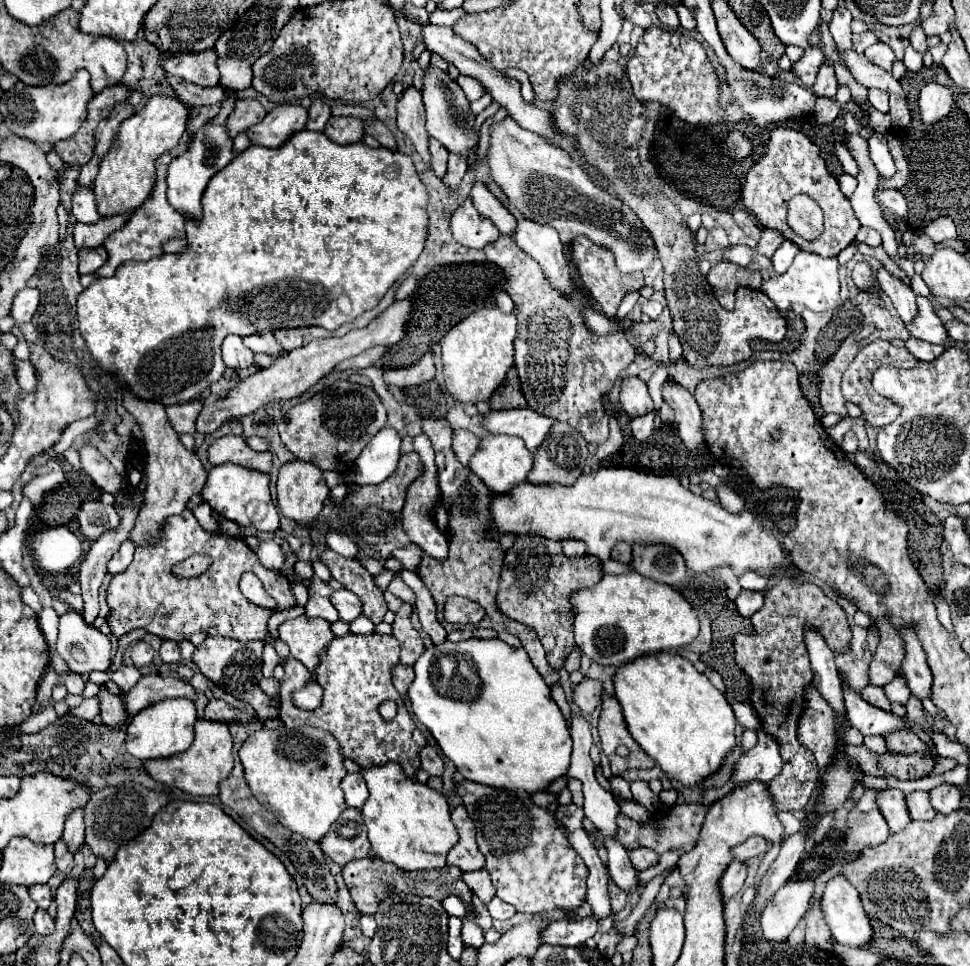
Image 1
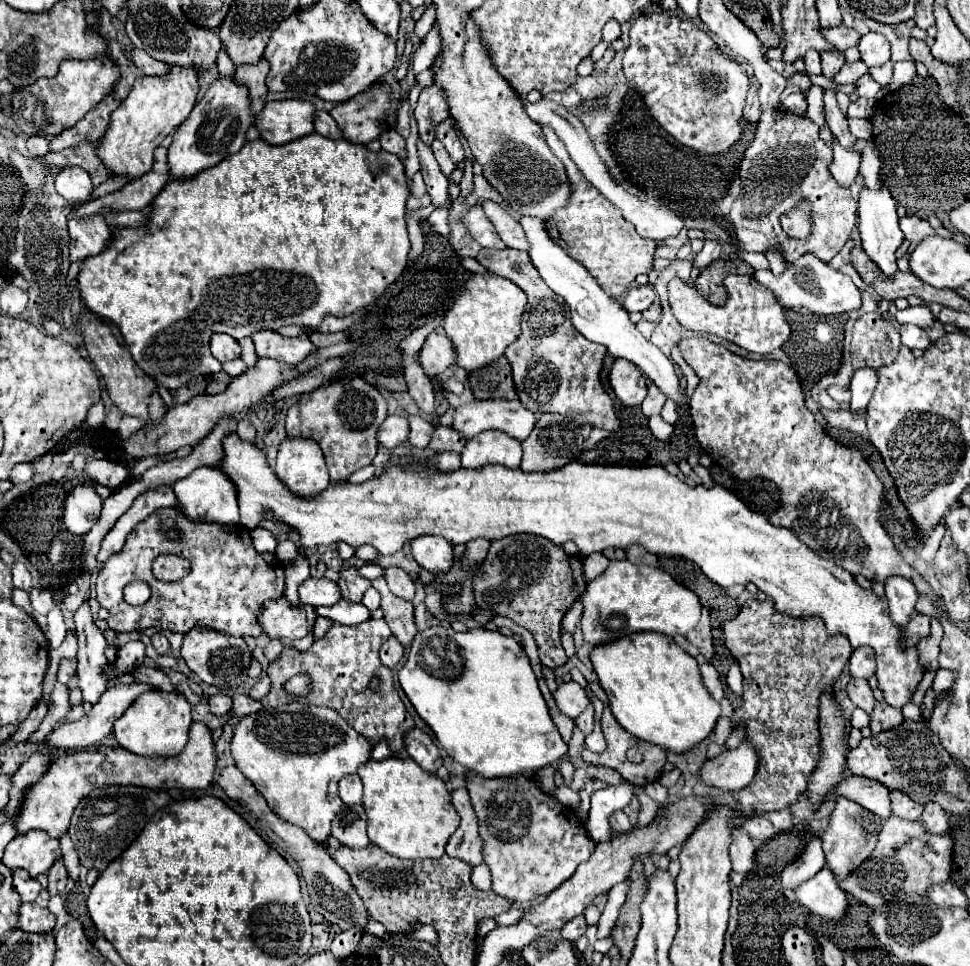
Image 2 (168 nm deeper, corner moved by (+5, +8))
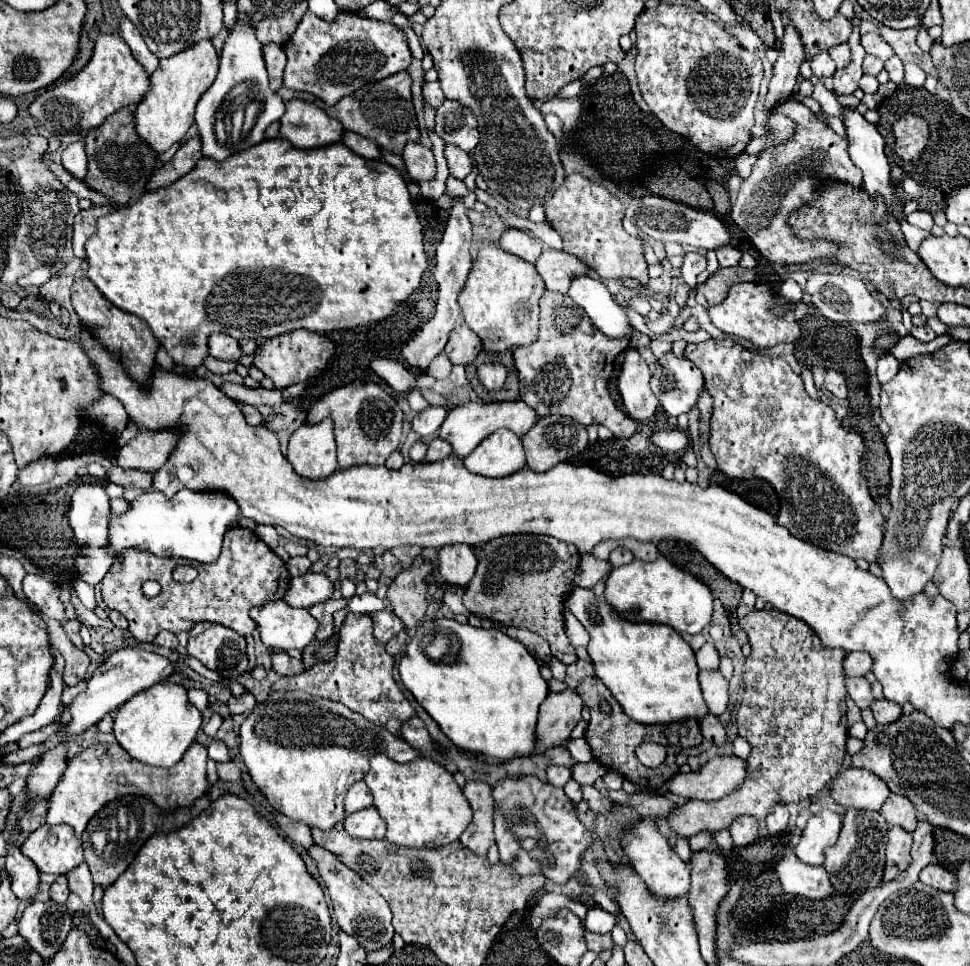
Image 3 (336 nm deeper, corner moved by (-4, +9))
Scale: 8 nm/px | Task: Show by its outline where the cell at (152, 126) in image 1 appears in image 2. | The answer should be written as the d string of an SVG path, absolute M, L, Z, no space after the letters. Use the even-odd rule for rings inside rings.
M171 66L171 74L165 78L143 76L135 82L131 94L111 114L111 124L99 142L99 158L113 176L125 176L129 182L141 178L151 170L153 150L171 134L183 120L187 120L199 92L197 72L193 68Z

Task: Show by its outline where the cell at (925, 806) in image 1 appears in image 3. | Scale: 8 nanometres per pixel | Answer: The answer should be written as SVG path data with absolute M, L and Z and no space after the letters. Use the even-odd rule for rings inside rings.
M890 795L878 813L884 815L888 825L898 825L910 833L916 829L916 809L902 795Z

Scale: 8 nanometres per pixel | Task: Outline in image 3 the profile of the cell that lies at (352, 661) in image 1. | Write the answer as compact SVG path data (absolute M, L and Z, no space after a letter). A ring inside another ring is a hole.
M348 613L340 629L340 647L338 647L336 659L330 663L312 665L302 675L282 677L272 685L272 689L274 691L300 689L310 695L342 703L352 711L364 715L368 721L386 727L394 735L400 735L402 723L416 713L408 703L408 699L404 697L404 693L400 691L400 687L396 685L392 677L392 665L394 665L394 659L386 653L384 645L376 643L372 637L372 619L368 615Z

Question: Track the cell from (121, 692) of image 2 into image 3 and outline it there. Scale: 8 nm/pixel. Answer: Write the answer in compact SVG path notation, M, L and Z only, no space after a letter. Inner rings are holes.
M60 743L52 751L44 753L42 759L32 767L32 773L28 777L28 791L30 799L26 799L28 807L38 799L44 799L48 793L54 791L56 783L60 781L64 769L66 769L66 745Z

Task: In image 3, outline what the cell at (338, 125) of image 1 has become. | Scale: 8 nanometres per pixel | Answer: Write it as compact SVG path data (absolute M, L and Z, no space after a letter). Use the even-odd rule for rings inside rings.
M406 71L394 73L382 81L368 83L368 85L360 87L358 91L354 91L348 97L342 97L336 105L328 107L326 113L330 117L338 119L346 131L352 131L352 133L372 139L384 151L402 155L406 143L420 141L420 129L418 129L416 111L412 105L410 85L412 85L412 79Z

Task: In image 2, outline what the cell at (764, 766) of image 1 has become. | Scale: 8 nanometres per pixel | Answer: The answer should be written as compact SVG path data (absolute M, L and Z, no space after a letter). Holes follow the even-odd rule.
M743 740L739 748L727 750L721 756L707 760L701 766L701 778L705 784L721 790L741 790L755 778L759 768L759 752L749 740Z

